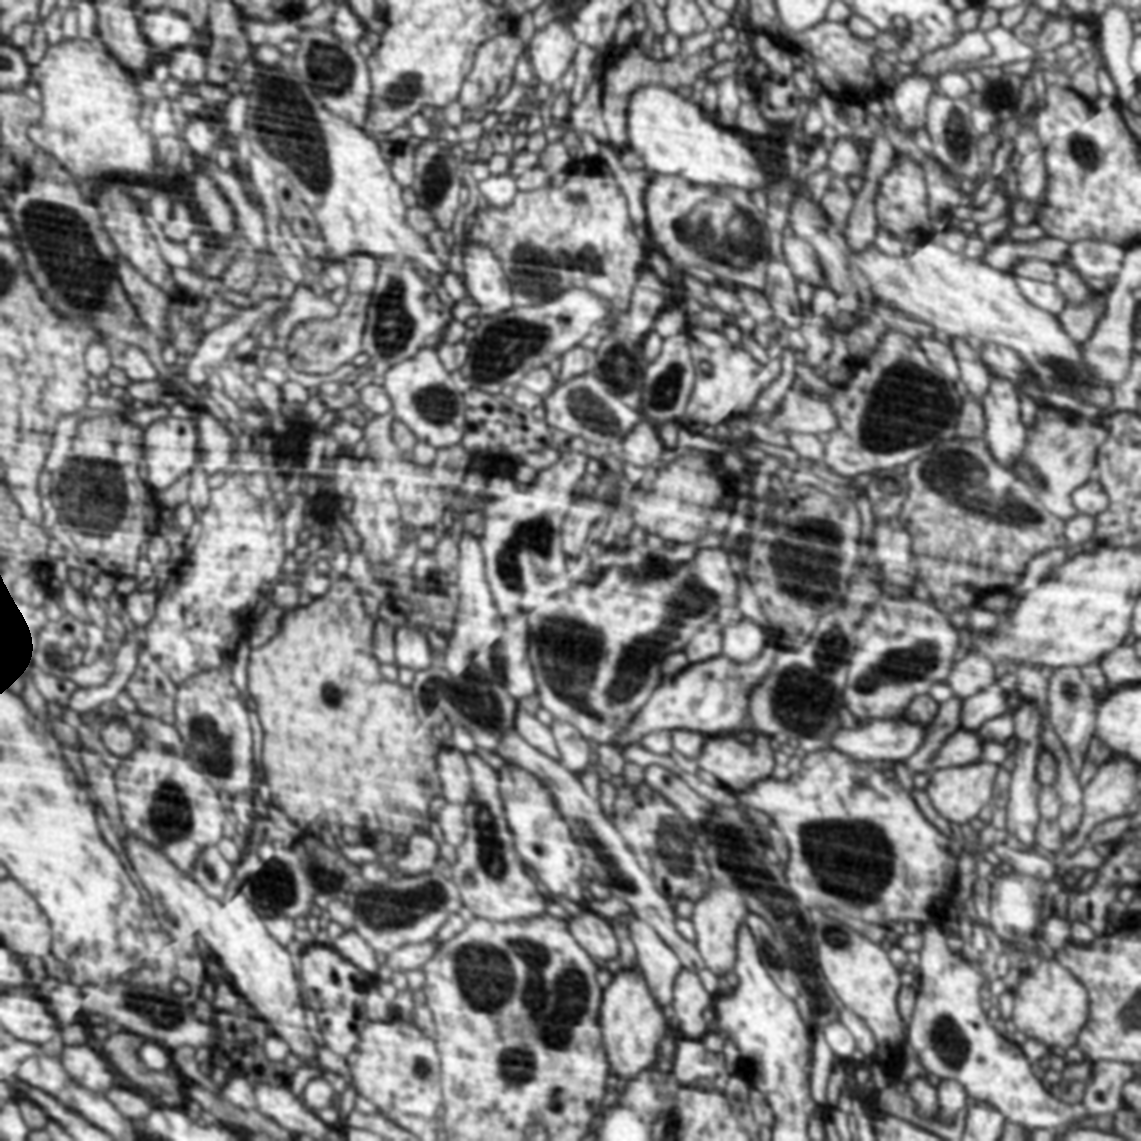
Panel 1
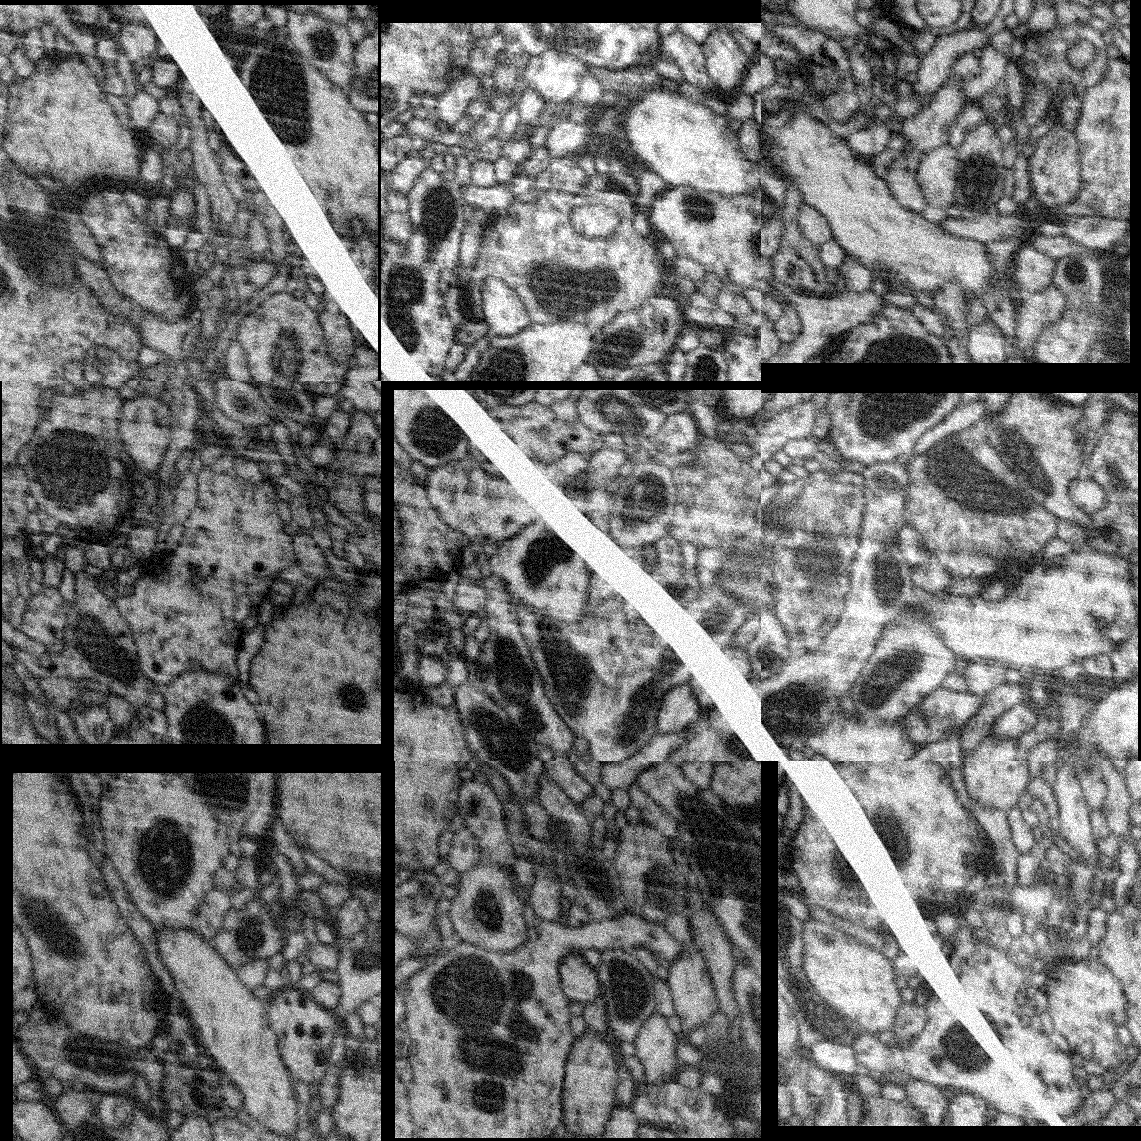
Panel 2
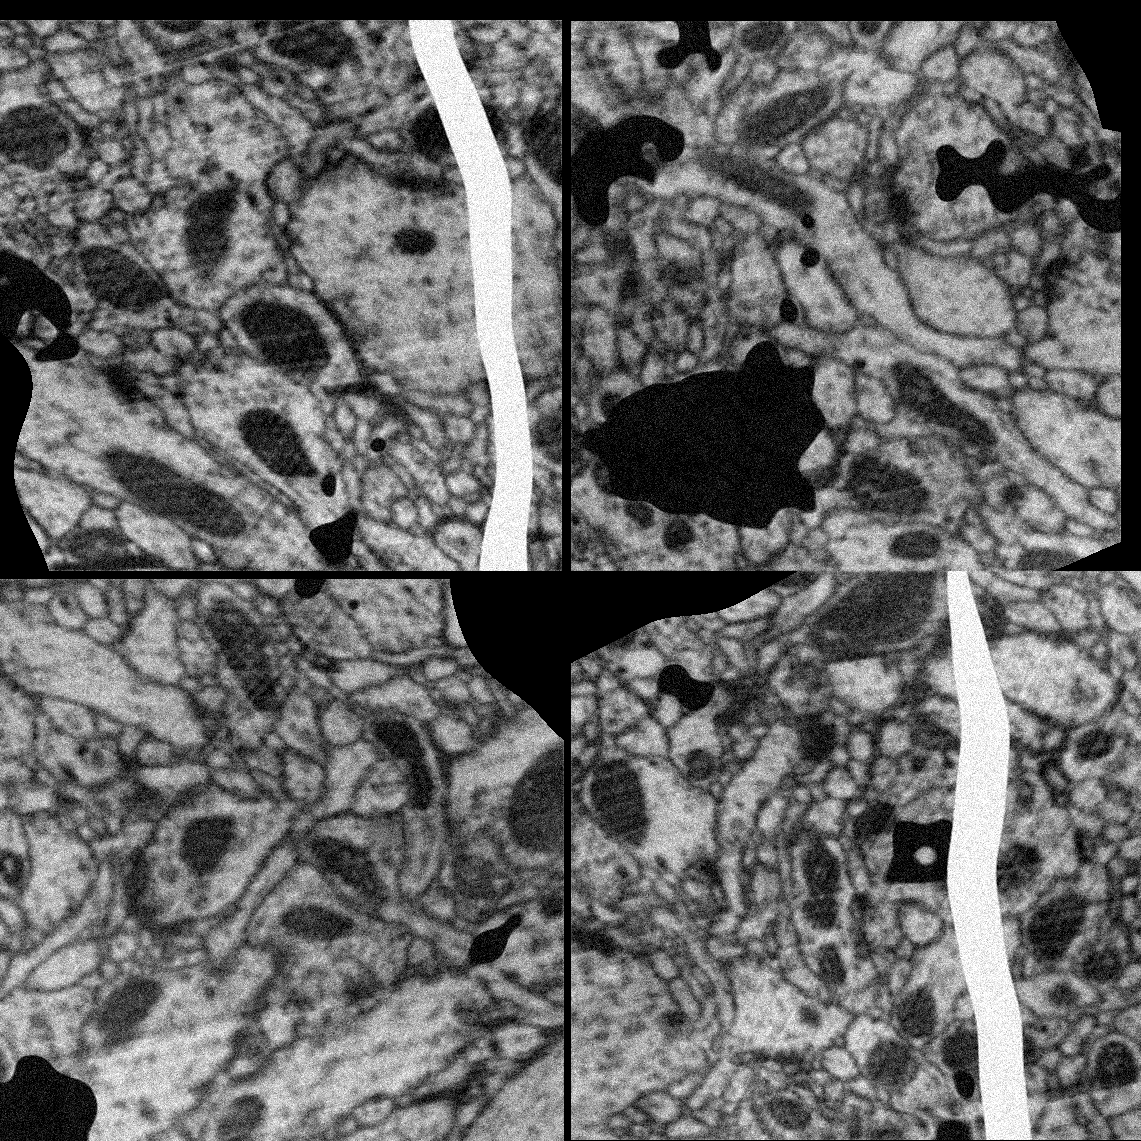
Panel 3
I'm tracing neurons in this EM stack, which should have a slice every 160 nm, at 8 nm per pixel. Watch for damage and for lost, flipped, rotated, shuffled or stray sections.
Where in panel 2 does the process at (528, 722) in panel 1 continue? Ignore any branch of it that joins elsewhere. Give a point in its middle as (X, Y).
(562, 770)

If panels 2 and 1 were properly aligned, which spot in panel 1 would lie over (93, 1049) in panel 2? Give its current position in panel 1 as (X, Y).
(132, 993)

